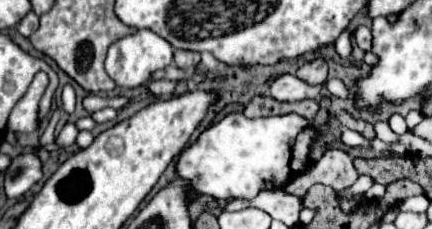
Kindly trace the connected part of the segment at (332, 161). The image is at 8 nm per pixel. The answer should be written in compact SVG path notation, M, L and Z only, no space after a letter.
M332 148L332 150L326 150L324 156L310 166L310 170L302 172L302 176L296 176L290 184L286 184L284 192L304 200L304 194L314 184L324 184L324 186L330 186L334 192L340 192L352 186L356 178L358 178L358 172L352 164L352 158L344 150Z

